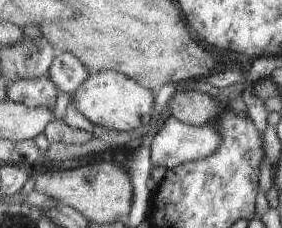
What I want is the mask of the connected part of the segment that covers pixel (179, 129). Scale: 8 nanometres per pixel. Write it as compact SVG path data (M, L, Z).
M170 116L154 131L151 143L153 167L175 165L204 159L212 155L223 140L223 133L214 123L196 127Z

